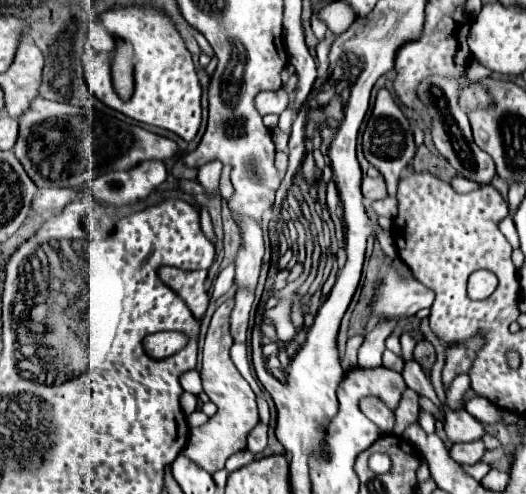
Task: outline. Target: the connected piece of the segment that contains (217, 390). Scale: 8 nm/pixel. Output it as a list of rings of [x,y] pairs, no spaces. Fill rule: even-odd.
[[[226,300],[224,304],[220,304],[212,316],[208,334],[206,334],[206,342],[204,342],[204,358],[202,358],[202,386],[204,392],[208,394],[208,398],[216,404],[218,412],[206,422],[202,424],[202,428],[192,428],[188,442],[186,442],[186,450],[182,452],[184,456],[188,456],[190,460],[194,460],[198,466],[202,466],[206,472],[214,474],[216,470],[224,468],[224,462],[246,448],[246,436],[248,432],[258,424],[258,408],[256,408],[256,396],[250,388],[250,384],[242,378],[242,374],[238,372],[238,368],[234,366],[232,358],[230,358],[230,346],[232,346],[232,338],[228,334],[228,328],[224,328],[224,322],[230,320],[230,310],[234,308],[234,300]]]

